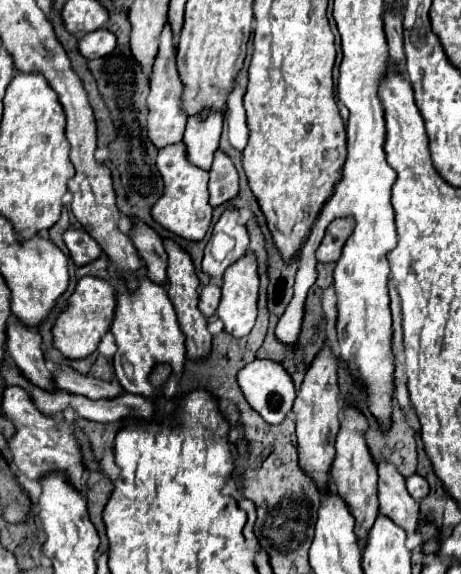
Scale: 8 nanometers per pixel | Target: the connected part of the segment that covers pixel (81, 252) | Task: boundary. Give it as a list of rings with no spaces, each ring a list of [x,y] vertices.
[[[68,228],[64,232],[64,242],[68,246],[70,258],[76,266],[90,264],[100,256],[100,246],[98,242],[84,230],[84,228]]]

